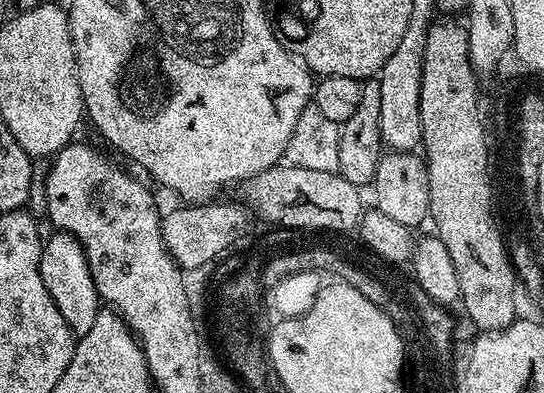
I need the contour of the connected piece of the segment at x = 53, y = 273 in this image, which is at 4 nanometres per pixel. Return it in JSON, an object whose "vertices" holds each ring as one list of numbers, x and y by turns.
{"vertices":[[53,231,44,238,39,259,39,275,43,275,43,287,47,287,47,295,55,299,55,307,59,307,59,315,67,319,67,327,71,327,74,335,91,331,95,323,95,315,100,313,103,302,97,296,95,279,91,279,89,264,81,244,70,233]]}

